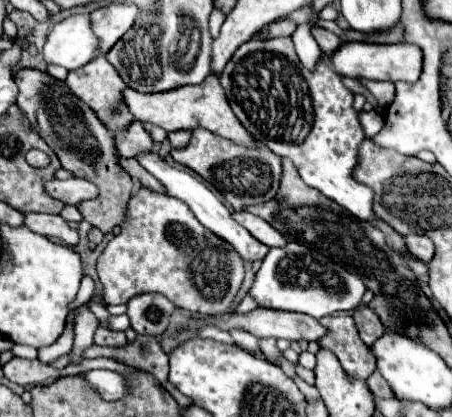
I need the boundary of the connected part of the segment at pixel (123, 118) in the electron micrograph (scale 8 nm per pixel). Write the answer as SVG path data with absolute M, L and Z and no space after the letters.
M103 54L99 58L93 58L87 66L81 66L79 70L71 70L65 82L67 82L67 86L71 88L71 92L77 98L81 98L85 104L89 104L93 108L93 112L101 118L101 122L109 130L117 132L119 128L123 128L129 122L133 122L133 116L129 114L127 106L123 106L123 100L121 100L121 92L125 88L125 82L119 78L117 70L105 60Z

